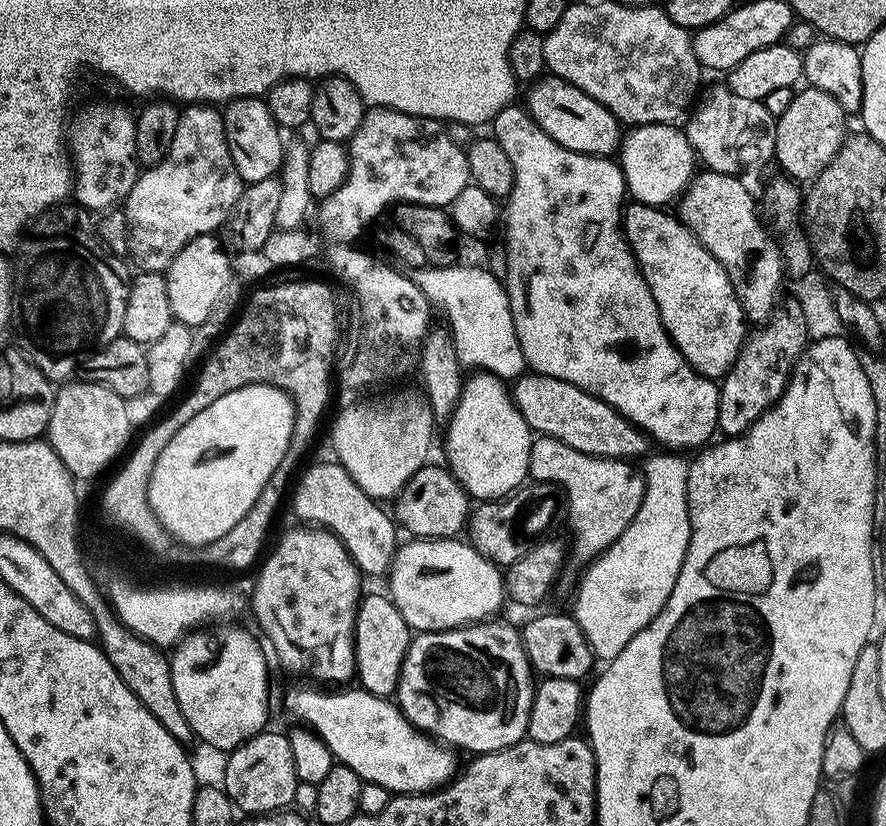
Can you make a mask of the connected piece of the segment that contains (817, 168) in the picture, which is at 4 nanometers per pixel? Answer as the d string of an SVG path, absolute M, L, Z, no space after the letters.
M808 86L805 92L797 91L786 114L776 122L775 163L785 177L797 182L814 182L834 162L849 135L849 117L844 108L822 90Z

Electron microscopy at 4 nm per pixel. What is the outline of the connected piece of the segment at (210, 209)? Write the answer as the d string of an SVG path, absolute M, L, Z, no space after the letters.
M188 106L183 109L178 122L178 134L170 154L158 165L141 175L126 201L128 224L132 227L132 256L146 272L167 273L172 263L192 242L203 236L216 236L232 220L232 215L241 207L245 185L234 169L234 158L227 145L223 115L212 106Z

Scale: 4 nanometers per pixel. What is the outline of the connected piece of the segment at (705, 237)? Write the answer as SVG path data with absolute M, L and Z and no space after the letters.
M701 171L679 201L678 219L704 243L706 250L726 270L747 323L763 326L772 319L781 303L780 287L786 277L784 249L781 241L776 241L764 229L756 200L744 182L738 176Z

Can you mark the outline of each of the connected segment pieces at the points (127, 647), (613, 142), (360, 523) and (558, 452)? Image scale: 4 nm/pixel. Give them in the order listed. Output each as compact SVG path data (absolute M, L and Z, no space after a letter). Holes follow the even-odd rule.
M97 617L97 631L99 639L104 639L102 651L108 660L118 670L122 682L130 686L130 690L166 726L166 730L180 741L181 744L188 746L193 743L192 727L190 722L186 722L186 714L182 714L182 706L178 706L178 694L174 694L174 678L172 677L172 666L169 657L154 644L147 644L145 640L134 635L128 627L122 623L113 623L106 617ZM116 627L116 628L115 628Z
M553 75L536 80L527 90L529 90L527 112L532 115L533 122L542 131L550 134L554 142L558 142L558 146L574 154L601 158L612 158L619 153L622 143L622 131L620 132L622 121L610 109L602 106L602 102L578 90L578 86L568 84Z
M339 462L316 464L304 477L299 477L291 497L297 521L317 529L331 532L344 543L344 549L365 577L380 576L389 571L396 558L397 525L393 517L383 512L381 505L364 493L362 486L350 478L350 474ZM300 484L300 485L299 485ZM296 492L296 497L295 496ZM393 524L393 525L392 525Z
M540 436L532 445L530 458L531 479L544 484L557 484L568 499L568 520L572 523L570 552L584 566L604 555L626 534L628 527L638 518L644 501L644 478L631 463L623 460L603 460L600 456L587 456L570 450L562 442L549 436Z

